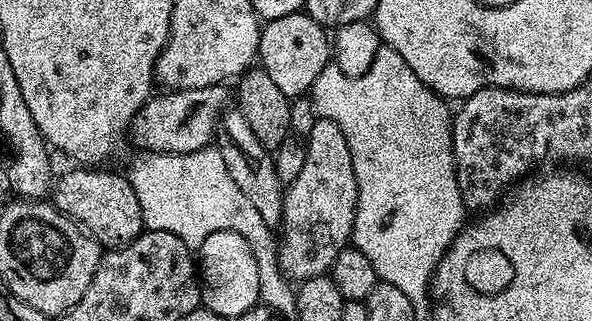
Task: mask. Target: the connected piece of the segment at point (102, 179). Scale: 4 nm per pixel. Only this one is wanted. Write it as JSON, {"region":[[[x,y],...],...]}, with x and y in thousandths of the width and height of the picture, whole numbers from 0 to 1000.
{"region":[[[123,523],[110,545],[91,564],[86,595],[86,626],[100,660],[113,670],[122,692],[128,692],[145,729],[152,729],[159,748],[177,773],[213,766],[221,748],[228,748],[242,723],[238,651],[235,623],[228,614],[228,586],[221,586],[216,551],[209,539],[189,542],[184,523]]]}

